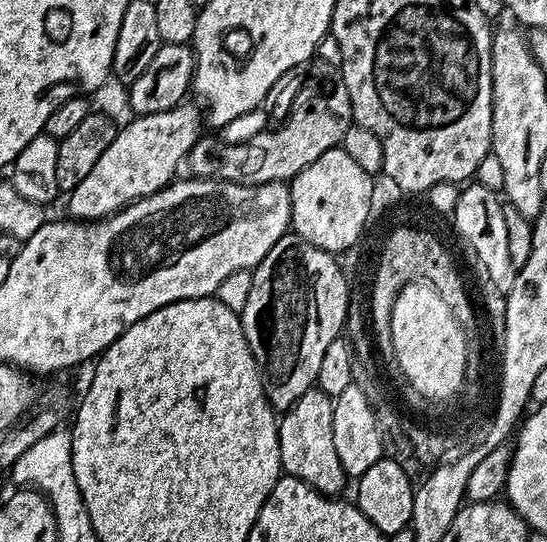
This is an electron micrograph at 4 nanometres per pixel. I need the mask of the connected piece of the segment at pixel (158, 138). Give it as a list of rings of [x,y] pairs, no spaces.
[[[184,102],[164,112],[135,116],[124,128],[122,125],[92,172],[66,197],[66,215],[80,222],[103,220],[128,208],[134,200],[160,192],[172,183],[179,163],[188,159],[191,147],[201,139],[204,131],[205,116],[200,105],[195,104]]]

